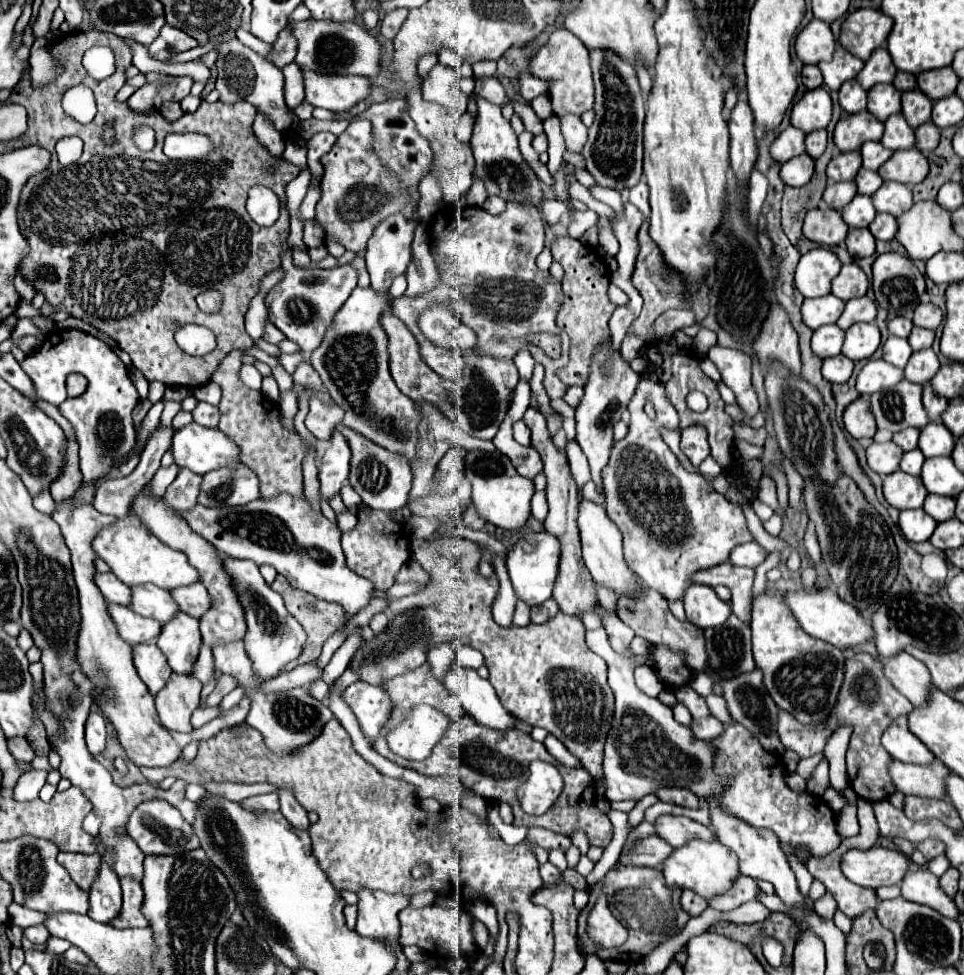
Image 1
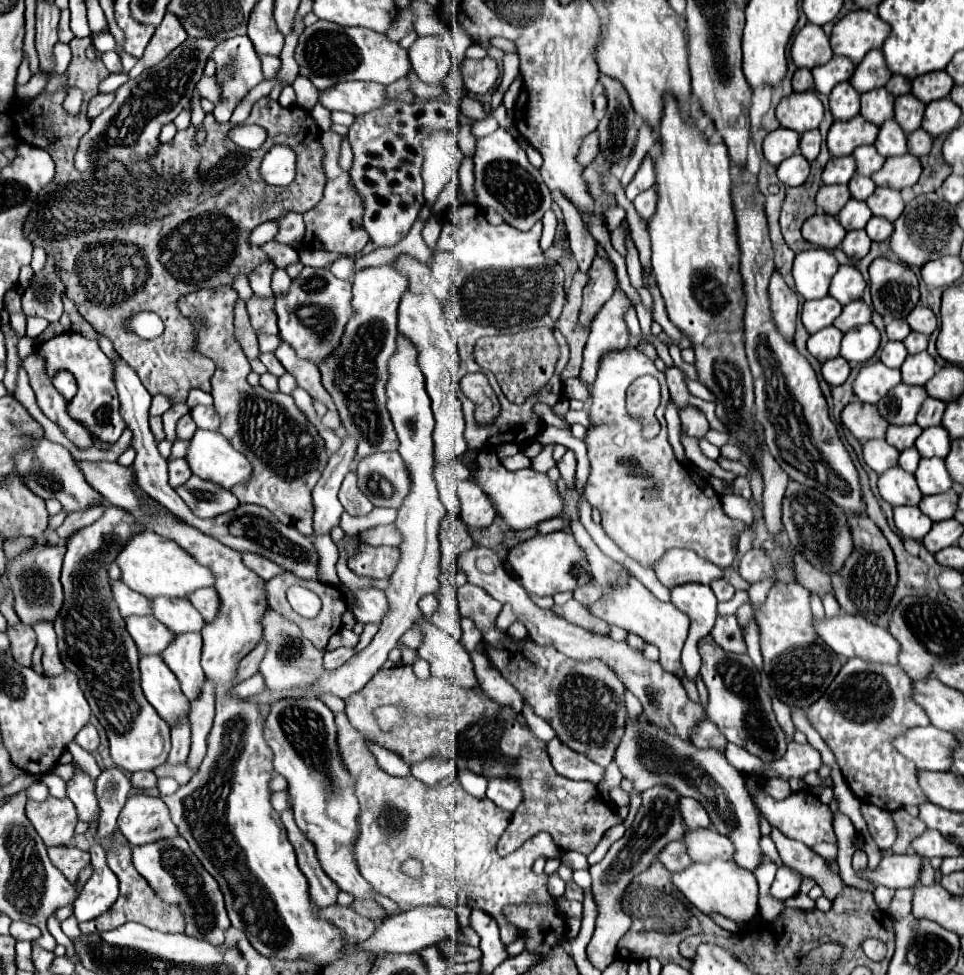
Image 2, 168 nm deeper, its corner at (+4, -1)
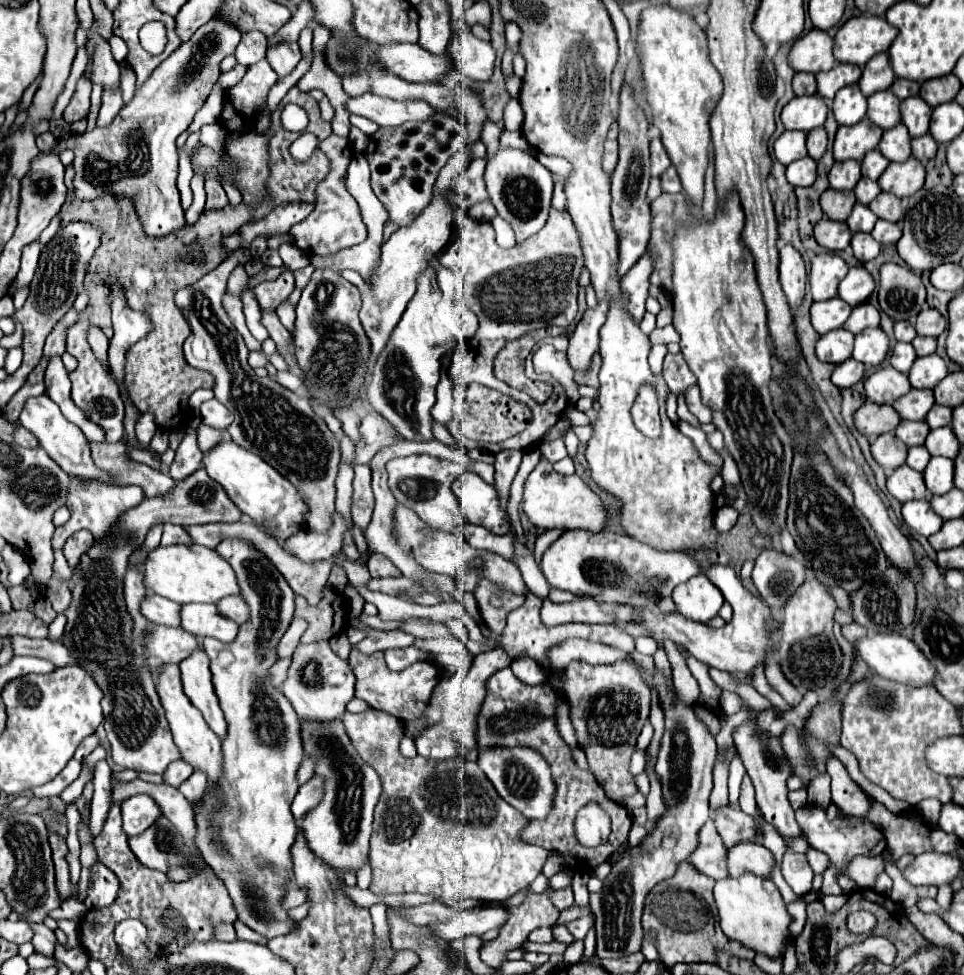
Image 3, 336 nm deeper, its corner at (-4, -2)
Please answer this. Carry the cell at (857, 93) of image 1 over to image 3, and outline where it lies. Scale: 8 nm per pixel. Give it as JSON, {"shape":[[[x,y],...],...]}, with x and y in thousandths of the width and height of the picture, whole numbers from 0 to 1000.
{"shape":[[[889,86],[877,88],[868,94],[864,103],[864,117],[868,127],[885,129],[891,123],[895,123],[897,115],[899,115],[899,101],[893,96]]]}

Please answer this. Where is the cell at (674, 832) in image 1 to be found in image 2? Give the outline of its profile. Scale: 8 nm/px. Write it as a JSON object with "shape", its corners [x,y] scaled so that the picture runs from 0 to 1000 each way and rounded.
{"shape":[[[711,848],[709,865],[719,883],[760,881],[760,865],[752,856],[744,854],[740,848],[735,848],[735,850]]]}

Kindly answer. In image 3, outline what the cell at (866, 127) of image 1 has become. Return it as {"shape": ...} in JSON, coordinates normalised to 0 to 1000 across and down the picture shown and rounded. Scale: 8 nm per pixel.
{"shape":[[[899,121],[889,125],[887,129],[870,129],[866,146],[864,146],[864,160],[868,166],[874,164],[889,164],[893,166],[901,154],[908,154],[914,144],[916,133],[906,129]]]}

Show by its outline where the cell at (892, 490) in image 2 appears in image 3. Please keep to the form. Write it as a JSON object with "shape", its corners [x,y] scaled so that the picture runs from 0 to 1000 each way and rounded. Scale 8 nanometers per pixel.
{"shape":[[[937,476],[920,490],[920,503],[937,517],[943,513],[962,511],[962,501],[957,494],[957,486]]]}

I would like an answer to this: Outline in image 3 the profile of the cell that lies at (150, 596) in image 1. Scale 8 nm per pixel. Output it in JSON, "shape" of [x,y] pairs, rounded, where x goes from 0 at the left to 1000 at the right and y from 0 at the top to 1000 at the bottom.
{"shape":[[[192,619],[188,626],[188,642],[204,654],[221,652],[229,658],[244,656],[248,646],[248,640],[229,632],[223,619]]]}

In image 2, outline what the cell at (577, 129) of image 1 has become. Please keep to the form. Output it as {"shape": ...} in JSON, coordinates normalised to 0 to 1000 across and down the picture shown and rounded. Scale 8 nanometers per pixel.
{"shape":[[[615,134],[607,141],[607,145],[605,145],[605,149],[603,149],[601,157],[599,157],[599,165],[601,165],[605,171],[607,171],[607,169],[611,169],[621,156],[620,142],[619,134]]]}

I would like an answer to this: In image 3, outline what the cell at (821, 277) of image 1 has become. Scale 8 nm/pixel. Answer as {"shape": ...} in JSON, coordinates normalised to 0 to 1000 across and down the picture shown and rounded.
{"shape":[[[854,258],[843,263],[839,293],[843,308],[860,308],[868,304],[868,293],[879,281],[879,271],[872,263],[864,258]]]}

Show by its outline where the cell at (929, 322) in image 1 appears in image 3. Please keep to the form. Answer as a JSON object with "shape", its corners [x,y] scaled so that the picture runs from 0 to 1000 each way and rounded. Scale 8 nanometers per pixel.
{"shape":[[[960,316],[955,318],[955,322],[951,324],[951,332],[949,338],[953,345],[966,345],[972,347],[978,338],[980,338],[980,326],[970,318],[970,316]]]}

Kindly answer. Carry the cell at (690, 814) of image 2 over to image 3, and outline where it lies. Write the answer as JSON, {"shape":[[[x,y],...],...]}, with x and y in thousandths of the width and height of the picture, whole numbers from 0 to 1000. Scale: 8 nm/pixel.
{"shape":[[[750,829],[744,833],[742,837],[742,845],[744,845],[744,853],[750,859],[750,866],[762,868],[765,864],[773,864],[773,862],[781,862],[785,859],[785,847],[783,847],[783,839],[773,835],[769,829]]]}

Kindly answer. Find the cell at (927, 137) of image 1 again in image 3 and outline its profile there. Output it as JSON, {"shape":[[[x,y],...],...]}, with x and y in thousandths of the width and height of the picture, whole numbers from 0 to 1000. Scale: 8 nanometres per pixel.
{"shape":[[[960,137],[960,139],[949,142],[949,144],[945,146],[945,154],[947,154],[947,160],[949,160],[951,164],[962,166],[962,164],[966,164],[966,162],[970,160],[970,156],[972,156],[972,146],[970,146],[964,137]]]}

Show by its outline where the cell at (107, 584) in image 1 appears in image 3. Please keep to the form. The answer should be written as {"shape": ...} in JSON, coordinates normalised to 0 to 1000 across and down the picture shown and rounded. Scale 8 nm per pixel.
{"shape":[[[155,609],[146,619],[148,632],[159,640],[169,642],[186,642],[188,640],[188,622],[175,613],[167,613],[163,609]]]}

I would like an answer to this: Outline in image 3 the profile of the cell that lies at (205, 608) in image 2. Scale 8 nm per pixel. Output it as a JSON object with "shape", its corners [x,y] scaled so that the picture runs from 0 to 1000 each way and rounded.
{"shape":[[[250,611],[231,613],[229,617],[225,617],[225,624],[227,624],[227,628],[229,628],[231,632],[244,636],[246,640],[258,636],[258,622],[256,622],[256,617],[254,617]]]}

